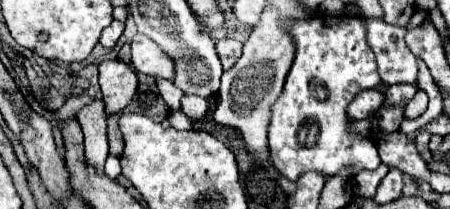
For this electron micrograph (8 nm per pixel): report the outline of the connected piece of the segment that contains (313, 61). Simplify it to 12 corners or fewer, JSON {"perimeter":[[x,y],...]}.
{"perimeter":[[361,16],[285,18],[297,44],[269,150],[289,180],[381,164],[347,106],[381,78]]}

